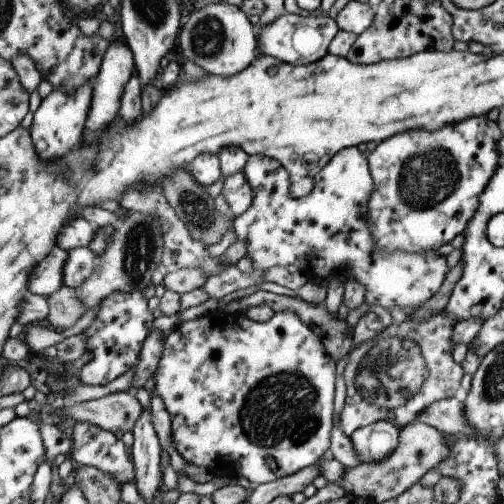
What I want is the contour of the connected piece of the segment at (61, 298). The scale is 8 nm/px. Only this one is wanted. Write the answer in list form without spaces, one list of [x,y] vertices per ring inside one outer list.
[[[66,284],[48,297],[48,301],[50,308],[48,321],[59,330],[75,326],[79,318],[87,312],[85,306],[81,304],[78,289],[69,288]]]

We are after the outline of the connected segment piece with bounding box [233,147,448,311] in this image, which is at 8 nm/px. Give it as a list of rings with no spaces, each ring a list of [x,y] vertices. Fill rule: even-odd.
[[[355,148],[339,151],[334,158],[322,168],[319,174],[312,177],[313,190],[305,198],[291,196],[292,178],[290,172],[277,160],[271,157],[250,155],[244,170],[247,180],[255,188],[255,202],[240,217],[234,217],[233,227],[238,240],[247,245],[247,256],[255,270],[267,272],[278,266],[298,265],[301,270],[310,271],[326,284],[353,278],[365,288],[364,302],[381,306],[388,311],[392,308],[420,306],[429,300],[441,286],[447,270],[445,257],[434,250],[407,254],[407,251],[396,248],[391,254],[385,254],[375,246],[371,238],[369,225],[369,200],[373,181],[371,180],[369,159]]]

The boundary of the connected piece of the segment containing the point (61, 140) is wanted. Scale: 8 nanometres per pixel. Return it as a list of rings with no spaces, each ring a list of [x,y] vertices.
[[[94,80],[83,84],[83,88],[79,88],[73,96],[59,89],[52,91],[48,97],[41,100],[40,106],[33,113],[30,133],[33,137],[35,150],[43,160],[45,158],[57,160],[63,154],[69,154],[69,150],[77,148],[82,143],[93,102]]]

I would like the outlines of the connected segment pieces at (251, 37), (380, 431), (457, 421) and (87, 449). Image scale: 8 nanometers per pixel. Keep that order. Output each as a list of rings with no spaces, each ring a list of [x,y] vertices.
[[[211,3],[189,15],[179,33],[179,45],[182,54],[204,68],[208,74],[221,78],[233,74],[237,76],[239,72],[246,71],[258,58],[257,27],[251,24],[249,16],[240,6]]]
[[[375,421],[356,428],[349,436],[359,463],[371,464],[387,458],[397,446],[398,428],[387,421]]]
[[[455,397],[432,402],[417,416],[417,421],[427,423],[445,434],[471,434],[471,428],[467,426],[463,416],[463,402]]]
[[[76,422],[74,426],[70,427],[69,432],[73,441],[69,455],[79,462],[79,466],[97,466],[103,472],[111,472],[111,476],[118,477],[121,485],[129,481],[135,483],[133,454],[129,454],[130,446],[127,446],[119,436],[104,428],[95,426],[91,422]]]

